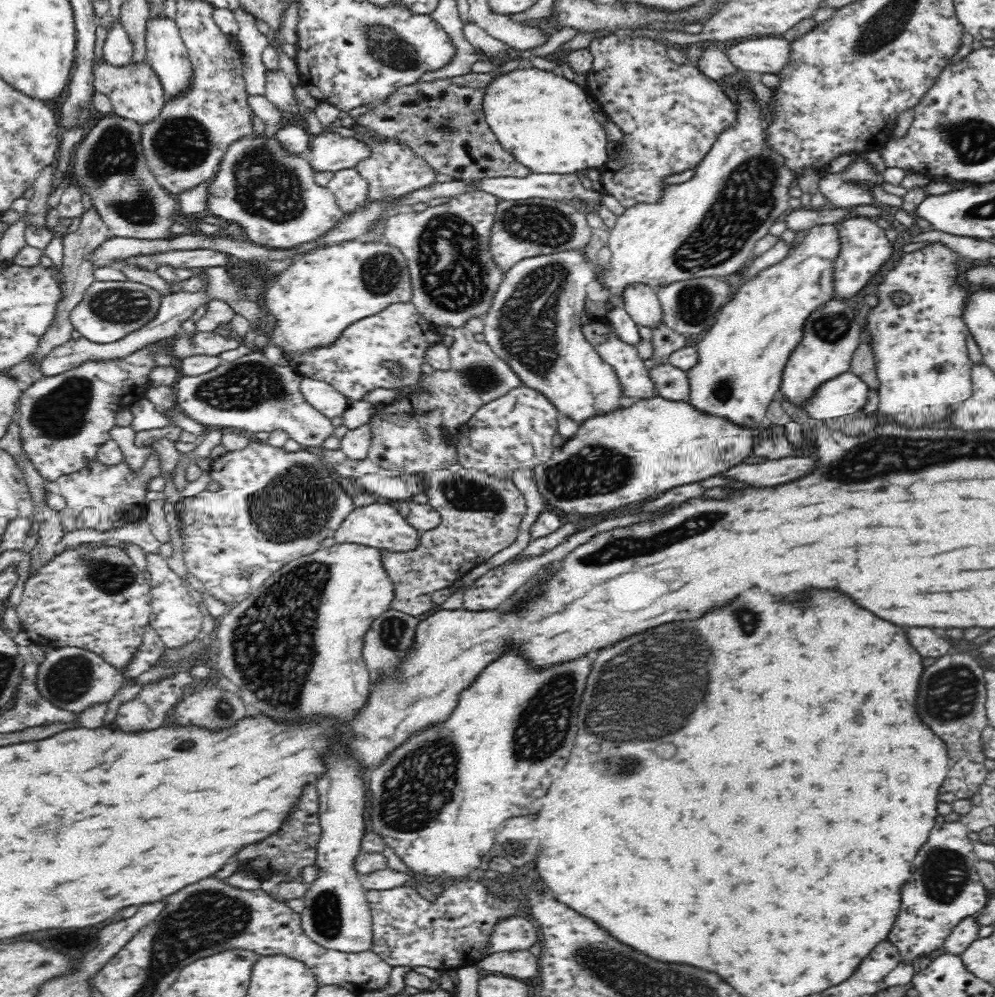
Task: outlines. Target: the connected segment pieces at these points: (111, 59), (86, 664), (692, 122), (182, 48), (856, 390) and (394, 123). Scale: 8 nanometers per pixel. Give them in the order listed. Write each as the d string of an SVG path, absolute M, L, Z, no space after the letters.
M119 18L118 22L110 27L104 42L102 58L107 63L116 67L130 64L134 47L126 29L119 23Z
M66 646L47 650L45 660L38 665L36 687L56 707L78 714L89 706L108 703L125 679L122 670L108 664L100 655Z
M619 33L592 39L587 48L594 62L586 74L584 89L595 99L609 120L621 128L623 134L617 153L598 168L604 193L617 198L625 209L642 202L660 202L664 188L668 186L664 180L668 176L696 168L704 155L710 152L720 132L736 124L736 104L696 64L675 64L670 60L667 46L662 42L637 33Z
M150 16L146 24L146 53L145 62L154 69L162 83L165 100L172 100L176 96L180 96L180 92L184 92L190 84L192 84L192 64L188 49L182 40L178 25L174 20L162 16Z
M846 371L817 388L814 395L804 400L801 408L806 411L808 420L846 416L864 408L870 390L858 375Z
M432 80L432 82L416 82L398 87L396 92L386 96L384 100L370 102L370 110L362 116L354 118L355 124L362 125L382 137L390 137L406 143L418 156L440 174L447 174L450 179L480 180L496 177L525 177L532 173L529 168L520 164L511 154L504 150L496 135L485 121L483 111L484 89L458 86L448 81Z

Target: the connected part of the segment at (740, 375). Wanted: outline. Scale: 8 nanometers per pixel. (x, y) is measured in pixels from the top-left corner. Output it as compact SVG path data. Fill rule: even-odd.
M818 224L812 228L809 228L808 232L806 232L806 236L802 238L801 242L798 241L793 245L793 249L789 251L789 253L784 258L784 260L782 260L782 262L778 262L778 264L774 264L770 266L770 268L766 268L766 270L762 270L762 272L758 272L758 276L756 276L755 278L752 278L751 280L745 281L744 284L740 286L740 290L738 290L738 292L736 292L736 294L734 294L731 297L731 299L724 306L722 306L722 308L719 310L716 316L716 323L714 323L713 326L705 332L704 338L702 338L702 340L700 340L700 342L698 342L698 344L696 345L696 349L698 349L698 364L696 364L694 368L690 368L690 370L687 370L688 383L690 383L690 396L688 396L688 403L694 405L694 407L696 407L698 411L707 412L710 415L716 415L724 419L730 419L732 420L732 423L742 425L742 427L744 428L757 429L758 427L764 426L767 423L766 417L764 416L766 414L766 408L768 408L768 405L770 404L770 402L772 402L772 400L776 399L775 396L780 391L781 382L782 382L781 374L784 372L784 367L786 366L786 363L788 362L789 356L792 354L792 352L794 352L796 346L800 344L800 340L804 338L804 324L806 323L806 320L808 320L808 317L812 314L812 312L816 312L816 310L818 310L818 308L822 308L822 306L824 306L824 304L826 304L828 300L832 300L832 298L836 296L835 287L834 287L834 272L835 272L835 261L838 259L838 254L840 254L840 233L838 233L838 227L836 227L836 225L833 225L833 224Z

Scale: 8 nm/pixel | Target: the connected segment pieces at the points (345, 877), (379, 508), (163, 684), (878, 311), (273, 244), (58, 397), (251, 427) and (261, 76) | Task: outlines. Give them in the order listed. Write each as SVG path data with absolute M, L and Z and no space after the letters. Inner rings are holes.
M336 750L328 758L328 772L318 788L320 840L316 846L316 862L320 873L309 886L303 901L305 908L299 914L301 927L308 938L328 950L346 953L366 952L371 950L373 928L371 908L365 895L365 888L353 867L356 856L361 852L364 833L364 776L360 766Z
M384 501L372 503L352 510L346 520L340 524L333 538L340 545L354 544L356 546L372 547L390 552L410 552L420 545L420 531L408 524L404 516L394 506Z
M177 672L144 685L134 699L119 706L114 721L116 726L126 732L160 728L166 714L184 697L184 687L193 681L190 673Z
M939 242L929 244L914 252L906 253L896 264L894 270L884 274L882 282L876 286L877 304L867 314L876 374L880 384L877 394L877 411L885 420L902 427L922 429L930 424L942 422L950 416L952 406L968 400L973 394L971 370L975 365L968 357L966 336L969 328L963 320L966 290L962 288L956 254L948 246ZM896 294L908 294L910 302L906 305L894 304Z
M264 134L244 136L244 138L240 138L240 140L236 140L236 142L229 145L228 150L226 150L224 154L224 158L220 160L220 164L218 164L218 167L215 169L214 178L210 180L208 190L206 190L208 191L208 204L206 204L204 212L219 218L222 217L230 223L240 223L240 227L242 227L242 230L244 230L246 234L246 239L254 244L267 246L268 248L281 248L282 250L300 247L300 244L312 242L312 240L316 240L316 238L320 238L320 236L326 234L328 230L332 230L332 228L342 220L342 216L344 216L344 212L338 206L332 191L327 186L324 187L316 184L314 175L315 172L312 170L312 167L309 166L305 154L294 154L294 156L288 154L275 136L266 137Z
M167 342L150 343L121 359L86 361L56 376L39 376L24 388L18 426L26 455L44 480L54 484L61 476L86 468L100 446L110 439L116 413L145 398L156 354L170 354Z
M252 351L249 354L246 354L233 362L228 362L222 360L220 366L218 368L214 368L210 370L210 372L206 372L204 374L199 375L184 375L179 380L177 380L176 388L178 388L175 396L175 402L177 403L176 407L184 413L186 416L194 419L197 423L204 425L209 428L222 428L223 430L230 430L231 428L238 428L238 430L246 430L246 432L272 432L275 430L283 430L292 438L292 440L296 440L302 447L307 446L322 446L324 444L324 440L326 438L330 438L330 436L335 436L334 429L335 427L332 425L330 421L330 417L328 415L322 414L322 412L313 408L307 401L306 398L302 395L302 391L300 390L300 383L303 379L303 376L293 369L290 365L281 366L272 363L261 351Z
M241 7L236 8L233 13L239 26L237 41L242 62L244 62L243 75L246 92L254 96L265 96L266 67L263 64L263 51L269 45L268 38L258 31L254 16L246 14Z

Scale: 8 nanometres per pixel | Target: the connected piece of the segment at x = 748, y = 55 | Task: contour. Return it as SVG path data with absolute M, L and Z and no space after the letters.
M782 36L739 40L725 46L730 63L742 72L779 73L791 57L791 42Z

